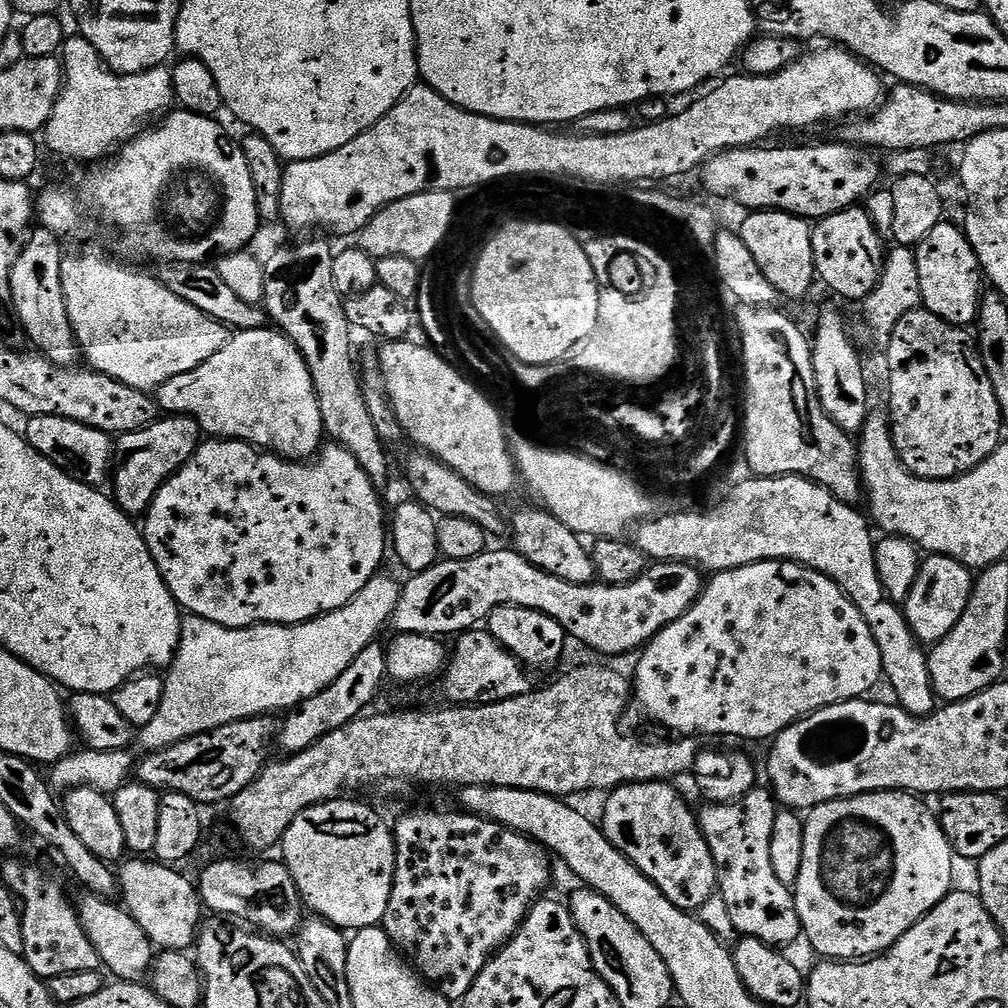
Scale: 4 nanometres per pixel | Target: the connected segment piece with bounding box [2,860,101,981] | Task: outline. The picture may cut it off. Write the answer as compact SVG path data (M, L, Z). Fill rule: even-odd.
M12 860L5 866L2 880L22 905L23 957L35 976L50 981L58 974L78 974L82 970L101 967L90 938L86 938L77 905L64 893L63 886L54 877L40 872L36 864Z

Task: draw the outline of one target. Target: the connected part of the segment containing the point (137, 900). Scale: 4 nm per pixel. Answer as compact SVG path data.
M128 858L118 868L118 892L121 897L124 895L123 907L127 908L134 922L142 926L153 945L166 952L191 949L202 923L197 885L193 881L191 884L182 873L176 871L180 870L152 858Z

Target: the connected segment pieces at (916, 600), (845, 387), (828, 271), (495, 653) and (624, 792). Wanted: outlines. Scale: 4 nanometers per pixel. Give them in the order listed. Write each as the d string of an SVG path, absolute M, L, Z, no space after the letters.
M929 555L920 565L914 586L907 600L903 601L902 611L908 617L912 633L921 645L931 646L944 641L946 634L954 630L958 618L966 610L974 583L973 573L964 564L949 556Z
M824 312L816 324L816 337L811 337L813 372L820 405L832 423L847 434L859 433L870 415L868 384L864 381L864 368L860 356L848 337L848 328L836 312Z
M863 207L846 208L821 219L812 228L815 275L832 292L848 300L863 302L878 286L884 269L886 247L880 241L881 229Z
M473 630L459 633L456 645L450 648L446 667L442 673L444 696L452 706L475 706L477 704L497 704L499 700L509 700L533 691L534 684L528 675L529 669L503 648L491 632Z
M651 780L645 784L621 784L619 788L612 789L605 799L608 801L604 804L602 827L609 842L626 854L626 858L630 858L630 862L634 862L634 866L638 866L638 870L642 870L642 874L646 874L646 878L650 878L650 882L654 882L654 886L658 886L674 906L683 912L695 913L717 891L716 863L700 832L697 813L684 805L683 798L672 786L668 782Z

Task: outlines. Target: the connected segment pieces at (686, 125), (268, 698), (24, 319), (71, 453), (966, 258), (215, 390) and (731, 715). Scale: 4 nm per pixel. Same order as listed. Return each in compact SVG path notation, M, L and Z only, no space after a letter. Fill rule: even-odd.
M843 46L824 47L828 48L813 56L801 55L787 68L772 76L739 74L729 80L721 79L721 84L713 92L694 101L685 112L680 112L677 116L669 115L662 120L644 122L639 125L641 128L636 126L626 133L609 136L575 136L568 132L572 130L549 130L544 126L514 120L486 118L451 104L427 84L420 82L377 124L358 134L354 142L346 142L346 146L325 156L291 161L284 169L280 215L283 223L288 223L292 228L329 228L340 236L348 236L351 232L352 235L359 234L368 225L370 218L381 211L384 201L406 196L409 192L424 188L425 184L457 189L460 184L476 184L477 181L489 180L507 172L524 171L579 172L594 180L623 180L626 185L672 180L675 176L684 176L687 172L694 171L696 167L697 171L721 152L759 145L775 132L784 132L787 128L816 128L831 120L847 121L871 113L882 100L881 73Z
M384 575L373 576L370 583L338 611L307 620L304 624L255 624L253 628L227 628L206 618L185 615L180 621L176 657L168 665L164 676L162 706L158 706L154 722L139 729L138 744L144 747L145 753L157 752L191 736L218 730L218 726L226 726L230 722L268 716L272 712L283 713L324 691L347 670L358 654L362 654L362 650L366 650L368 644L379 637L376 635L383 630L384 624L386 628L391 621L401 585Z
M43 226L37 227L29 235L22 254L18 254L18 262L10 274L10 290L25 337L36 347L33 349L50 362L72 366L77 363L76 359L81 359L82 353L68 317L62 286L62 266L66 256L64 252L60 253L60 244L53 232Z
M34 416L27 421L26 439L38 454L42 454L54 466L58 466L75 480L83 484L104 486L109 483L110 473L114 467L114 440L102 430L94 430L90 426L82 426L82 422L74 422L70 418L57 416Z
M942 222L926 234L926 238L914 251L918 264L919 285L923 307L940 316L947 324L968 326L980 315L980 280L982 281L982 269L980 259L974 254L963 227L956 228L949 222Z
M265 326L237 331L216 354L197 368L186 374L178 374L161 388L155 389L154 399L159 411L194 418L201 433L208 438L242 440L261 450L271 450L292 462L304 462L315 457L325 443L326 433L312 375L292 341L279 330L269 330Z
M763 560L757 564L750 566L742 566L735 568L729 572L718 572L711 577L712 580L703 585L702 591L696 603L693 604L692 609L686 614L682 614L682 618L678 618L670 626L666 626L653 640L649 640L644 645L642 651L639 653L640 661L636 664L636 680L634 676L634 700L640 703L640 708L652 720L657 720L664 728L669 728L672 734L679 734L684 738L701 738L700 736L737 736L740 740L766 740L771 741L777 737L784 728L790 727L797 720L803 719L805 716L810 715L812 712L820 711L824 707L831 704L844 703L847 700L858 700L869 695L868 691L875 686L876 683L881 683L884 675L884 667L882 666L882 656L878 650L878 642L874 638L874 634L870 630L868 623L862 618L862 614L854 606L854 602L848 599L848 595L841 590L841 588L830 579L829 576L824 576L821 572L815 572L813 568L805 568L802 564L794 564L791 560Z

